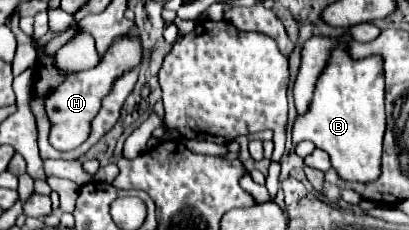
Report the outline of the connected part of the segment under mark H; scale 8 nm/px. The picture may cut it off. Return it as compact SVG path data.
M123 36L115 40L115 44L107 50L107 54L101 58L101 62L95 68L83 70L75 76L69 76L51 98L47 98L47 116L51 120L51 132L49 132L49 144L57 150L73 150L75 146L81 146L91 132L91 122L99 112L101 98L111 88L111 82L117 78L117 74L123 74L125 70L131 70L141 60L141 44L135 36Z

